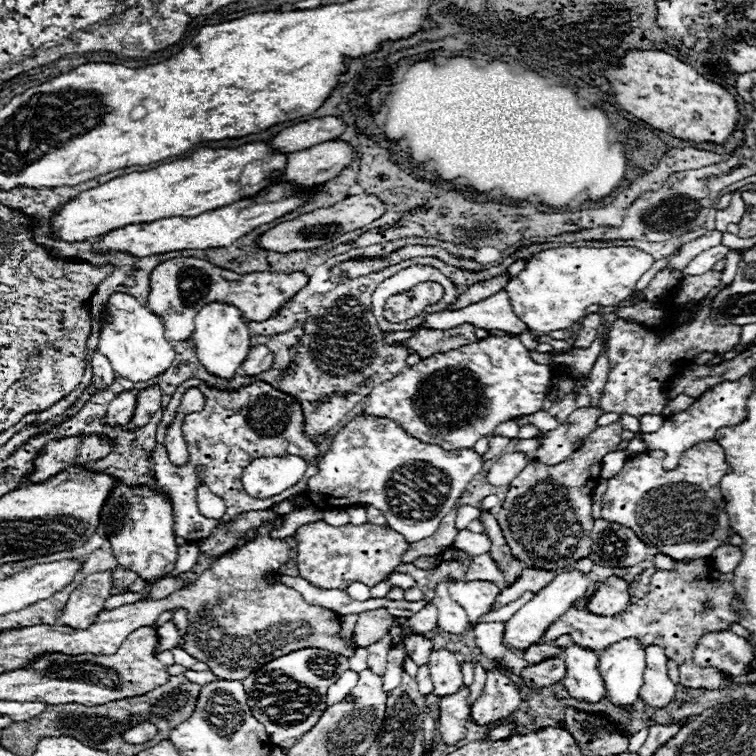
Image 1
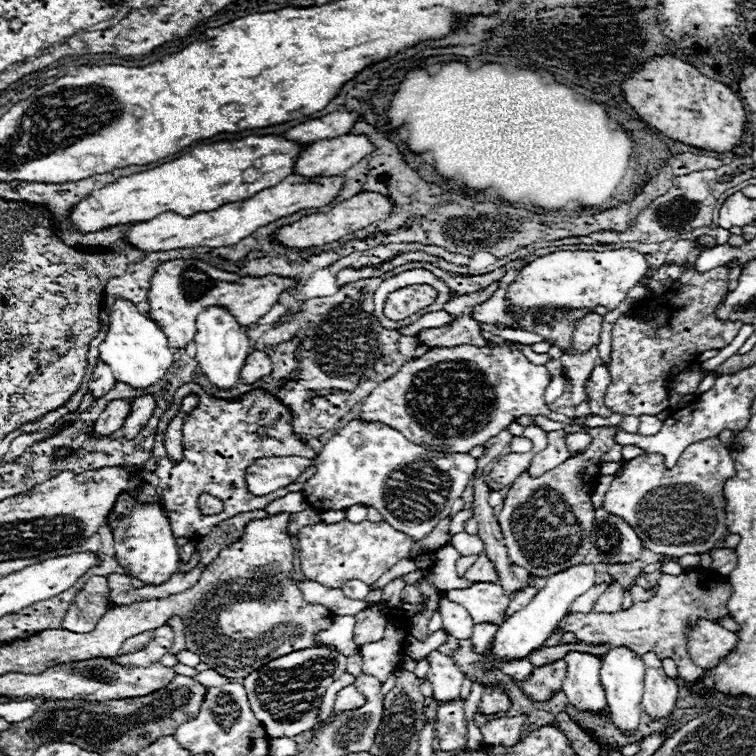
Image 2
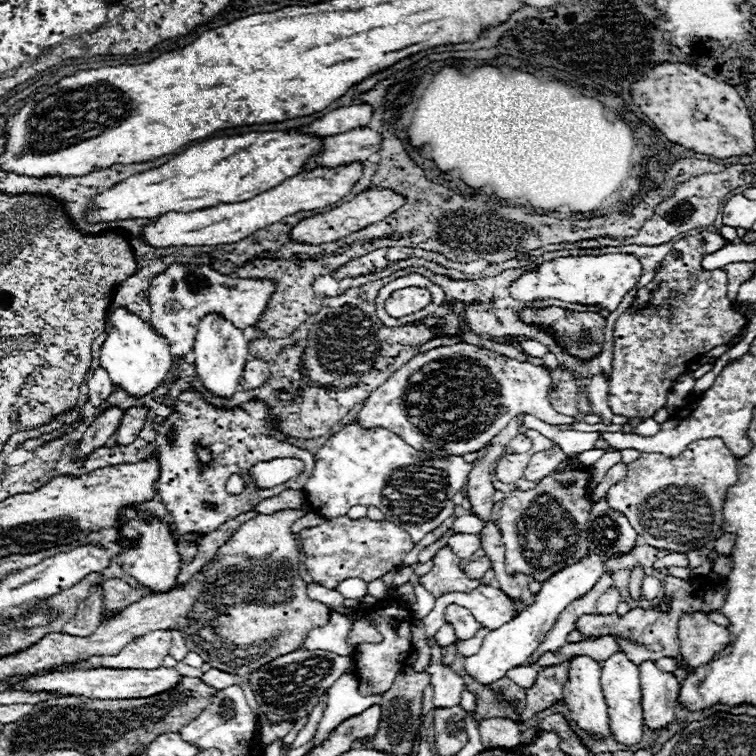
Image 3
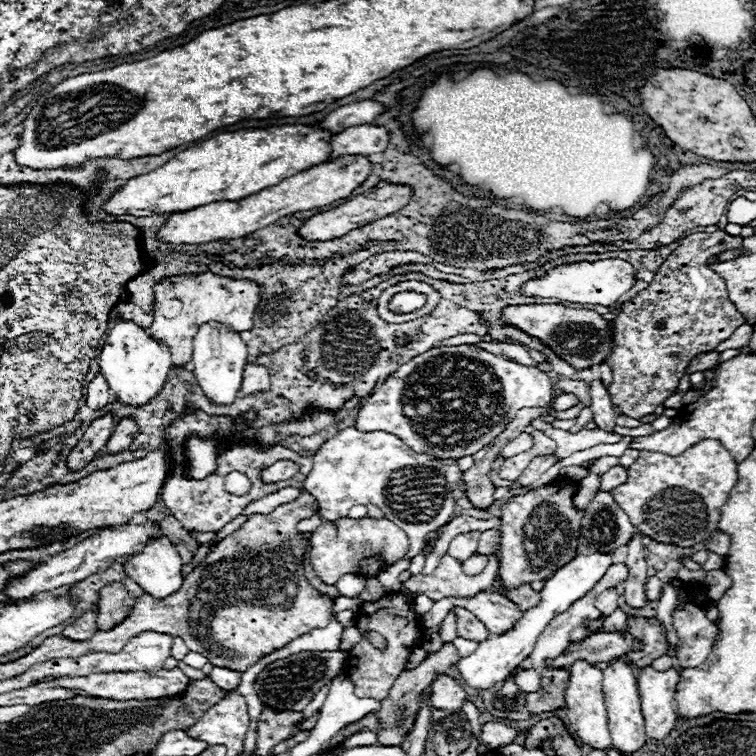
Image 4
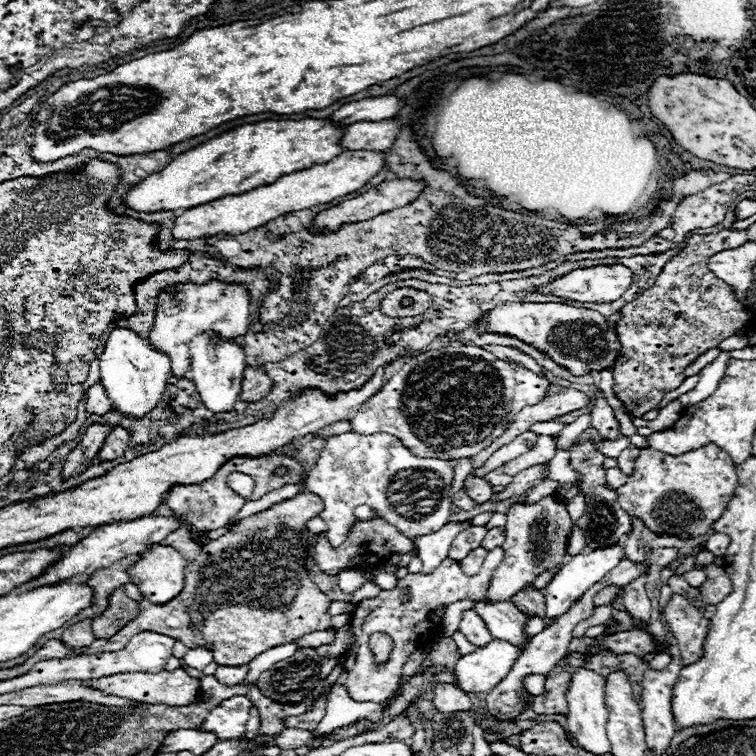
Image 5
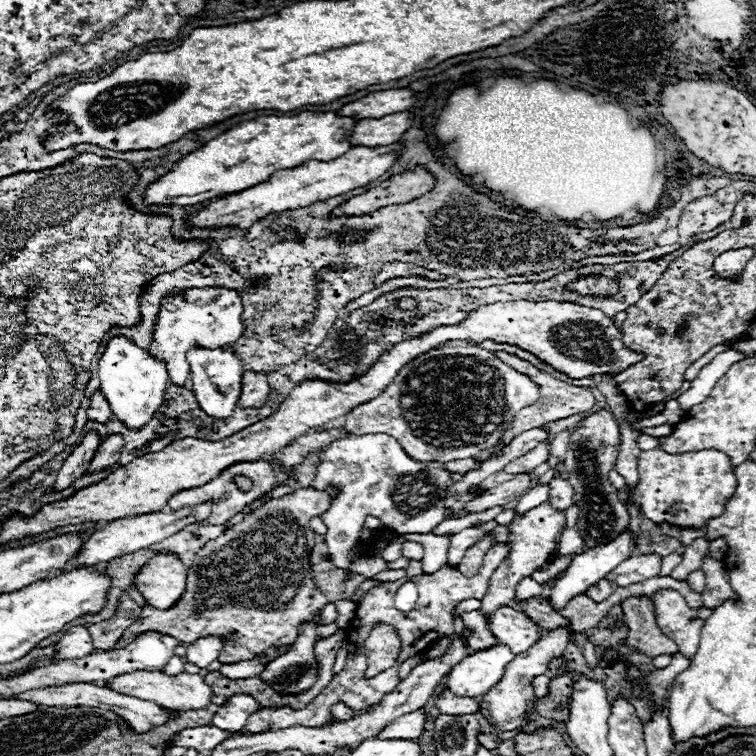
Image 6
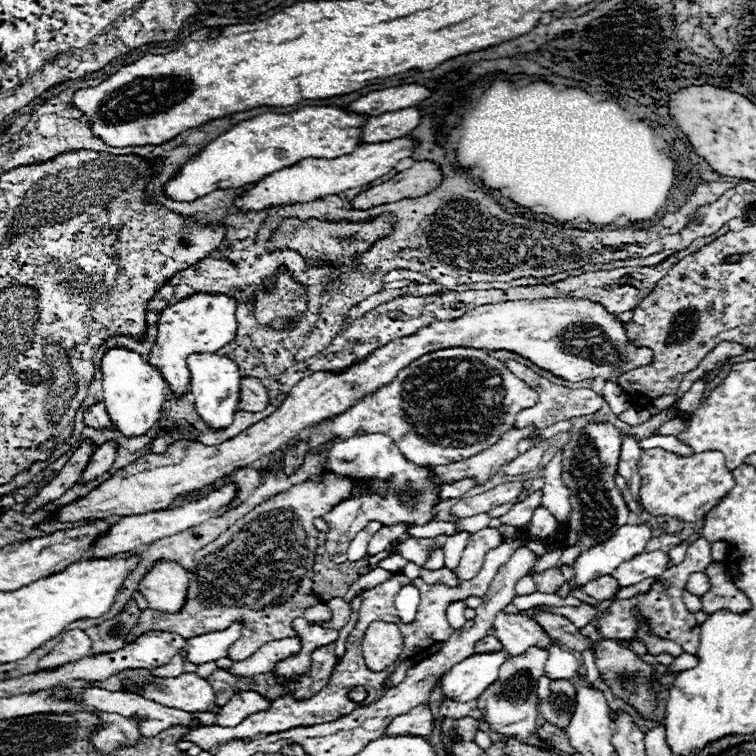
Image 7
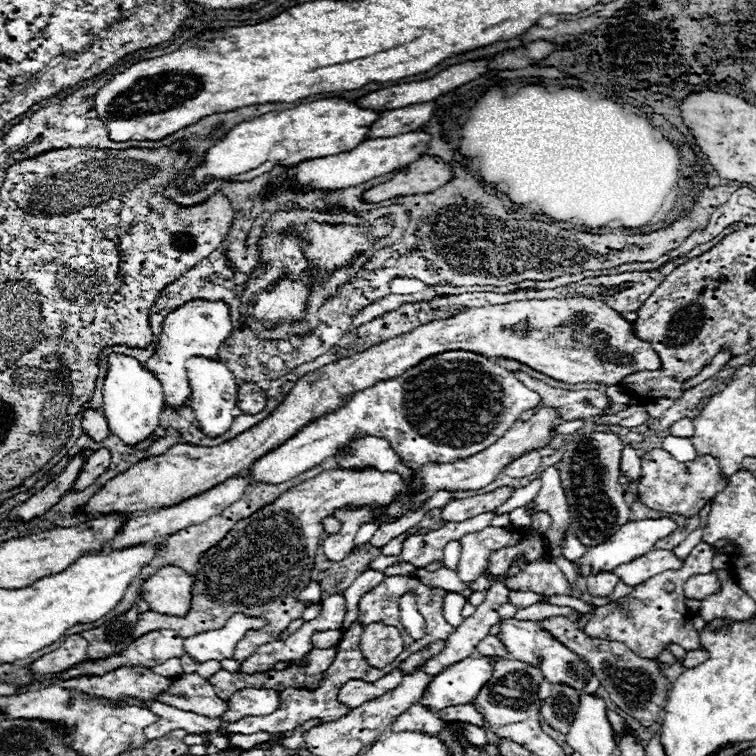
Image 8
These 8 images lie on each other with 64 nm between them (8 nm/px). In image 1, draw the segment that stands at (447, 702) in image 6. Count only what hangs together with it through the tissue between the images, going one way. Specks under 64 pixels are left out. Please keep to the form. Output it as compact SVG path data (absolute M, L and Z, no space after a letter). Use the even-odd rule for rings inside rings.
M432 650L430 654L430 678L434 684L436 696L456 694L462 686L462 672L456 662L456 656L448 650Z

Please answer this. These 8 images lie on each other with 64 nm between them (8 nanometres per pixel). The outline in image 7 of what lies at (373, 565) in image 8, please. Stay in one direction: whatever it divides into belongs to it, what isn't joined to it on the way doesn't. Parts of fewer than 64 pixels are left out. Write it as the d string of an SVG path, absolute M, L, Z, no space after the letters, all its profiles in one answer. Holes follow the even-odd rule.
M395 554L384 558L384 560L380 560L378 566L380 566L380 568L386 568L386 570L390 570L390 572L400 572L402 566L406 566L406 559L400 556L400 554Z

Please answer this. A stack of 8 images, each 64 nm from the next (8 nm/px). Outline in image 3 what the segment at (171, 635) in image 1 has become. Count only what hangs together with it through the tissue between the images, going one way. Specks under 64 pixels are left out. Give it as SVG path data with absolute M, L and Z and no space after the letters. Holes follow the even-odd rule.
M154 630L144 636L138 636L132 640L120 654L116 656L90 656L84 660L76 662L66 662L52 666L48 670L40 670L36 674L28 676L42 676L48 672L62 672L62 670L80 670L80 668L144 668L144 670L154 670L162 666L164 656L168 656L172 644L172 632L170 630Z

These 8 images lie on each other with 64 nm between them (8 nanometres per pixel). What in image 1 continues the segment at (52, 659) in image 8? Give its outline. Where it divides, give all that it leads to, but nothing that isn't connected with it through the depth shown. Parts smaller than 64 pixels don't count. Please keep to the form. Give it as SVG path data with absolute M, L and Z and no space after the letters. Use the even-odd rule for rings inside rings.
M112 570L108 572L98 572L90 574L72 594L70 600L66 602L64 614L62 614L62 624L70 628L80 628L86 630L98 614L104 610L106 598L110 598L110 580L112 580Z

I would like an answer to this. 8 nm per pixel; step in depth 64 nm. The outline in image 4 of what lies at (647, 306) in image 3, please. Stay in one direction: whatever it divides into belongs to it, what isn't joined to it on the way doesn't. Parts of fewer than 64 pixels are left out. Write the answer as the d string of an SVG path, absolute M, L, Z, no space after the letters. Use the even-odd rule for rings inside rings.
M724 230L686 236L660 266L650 286L620 308L614 320L614 350L608 358L614 374L608 392L616 414L636 420L652 414L678 388L692 358L714 350L738 326L746 324L728 298L726 282L706 268L710 256L728 248L740 248L742 240L742 236L730 236ZM692 270L698 270L698 280L692 280Z

